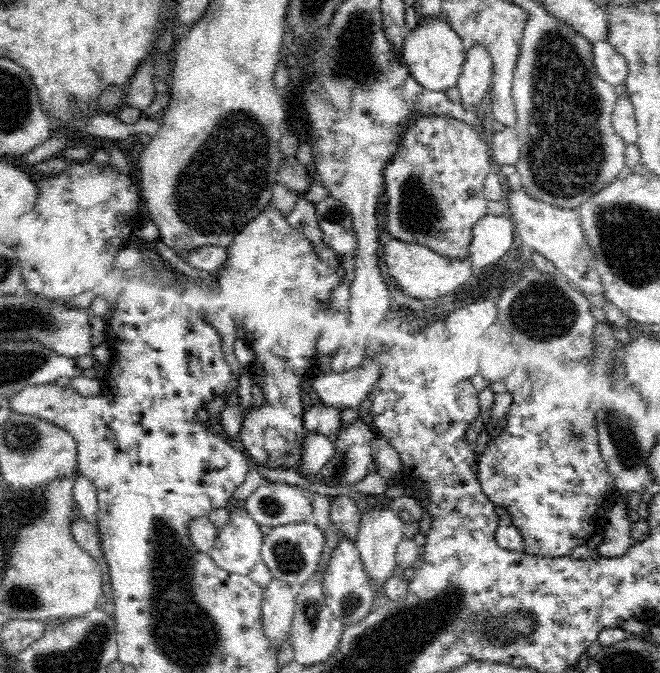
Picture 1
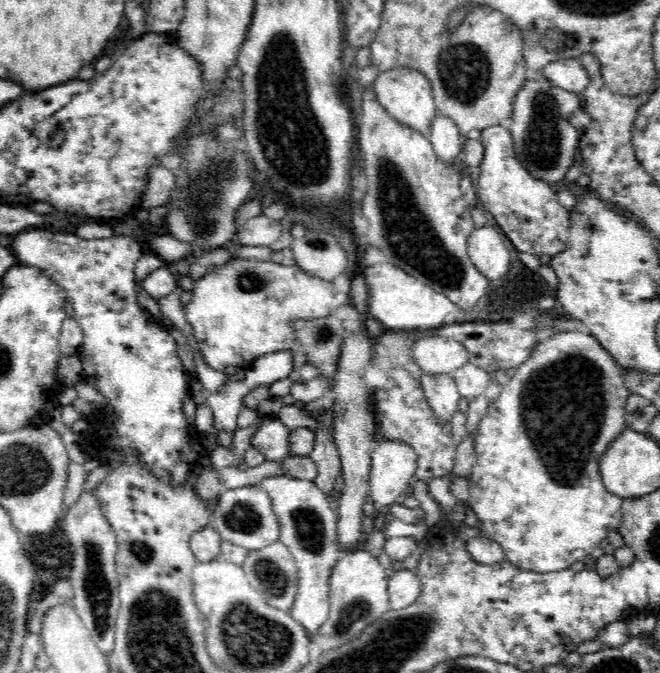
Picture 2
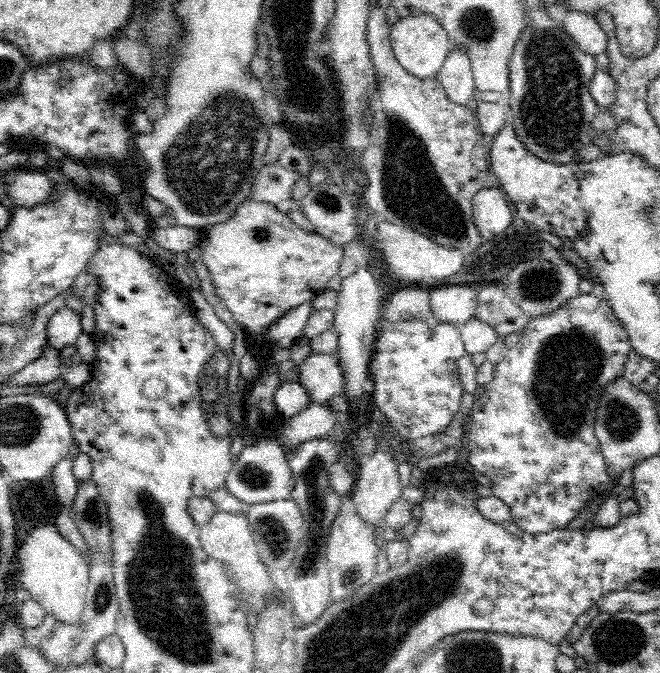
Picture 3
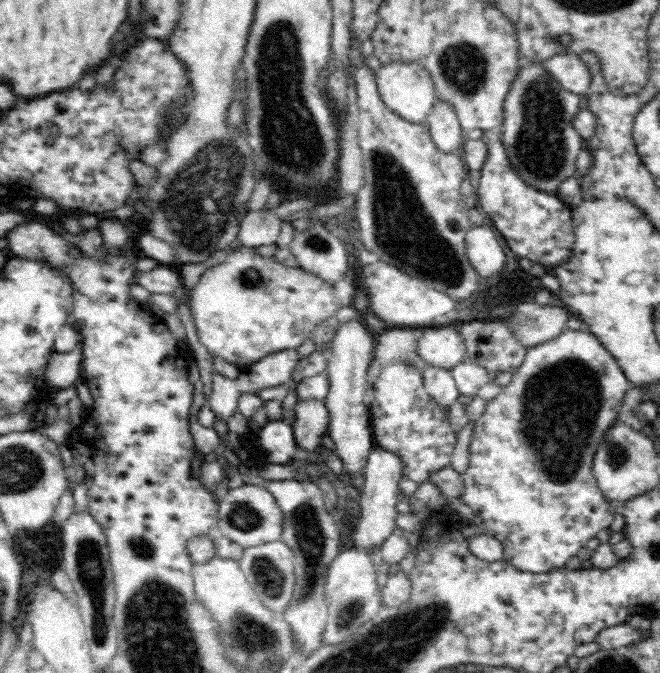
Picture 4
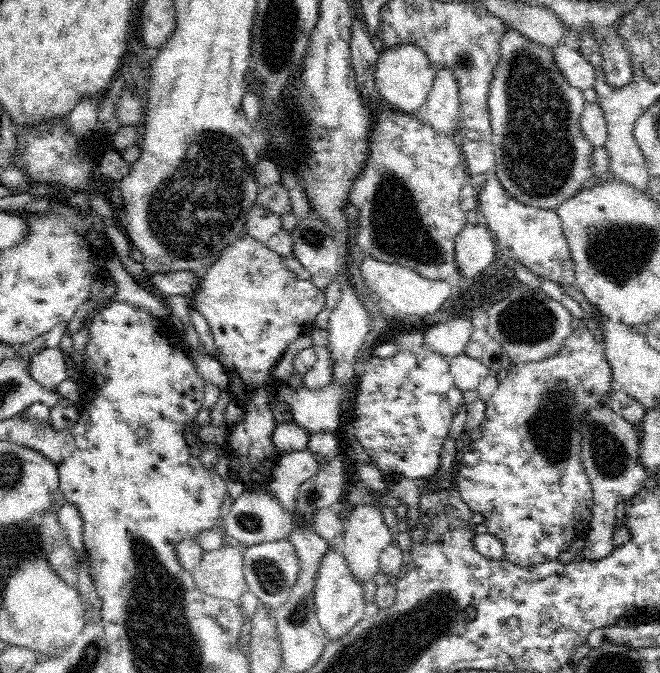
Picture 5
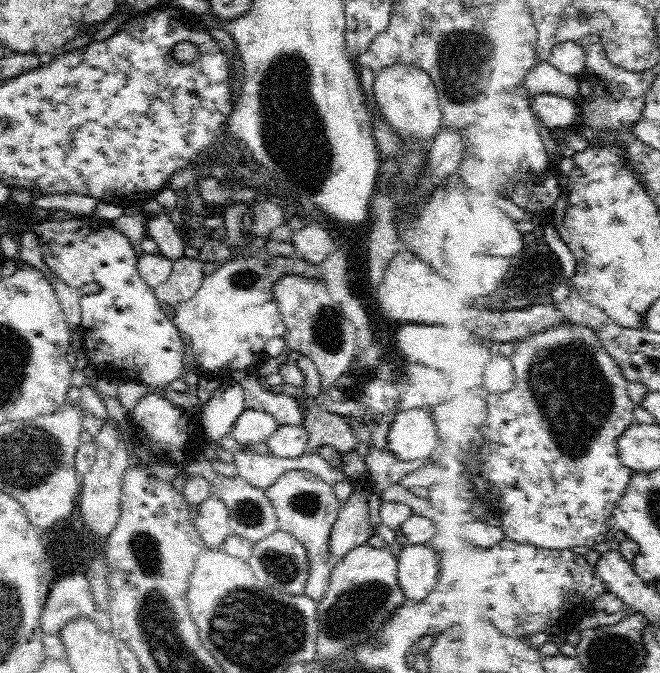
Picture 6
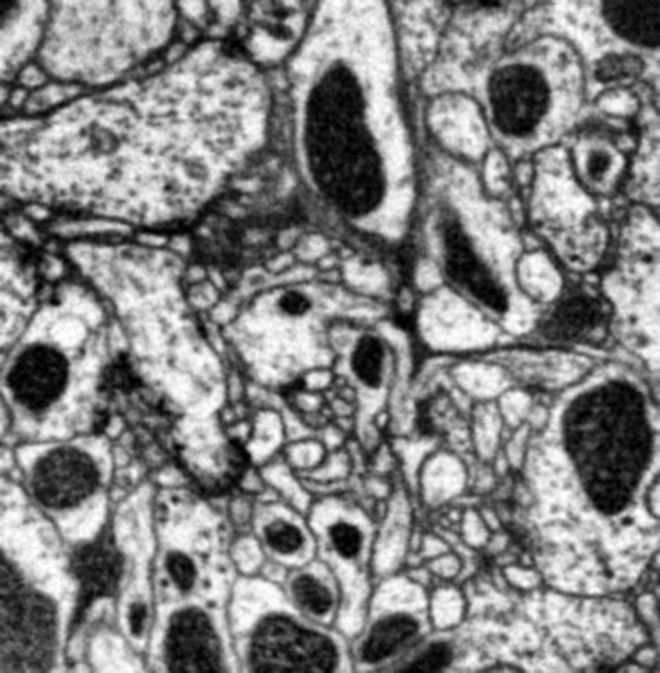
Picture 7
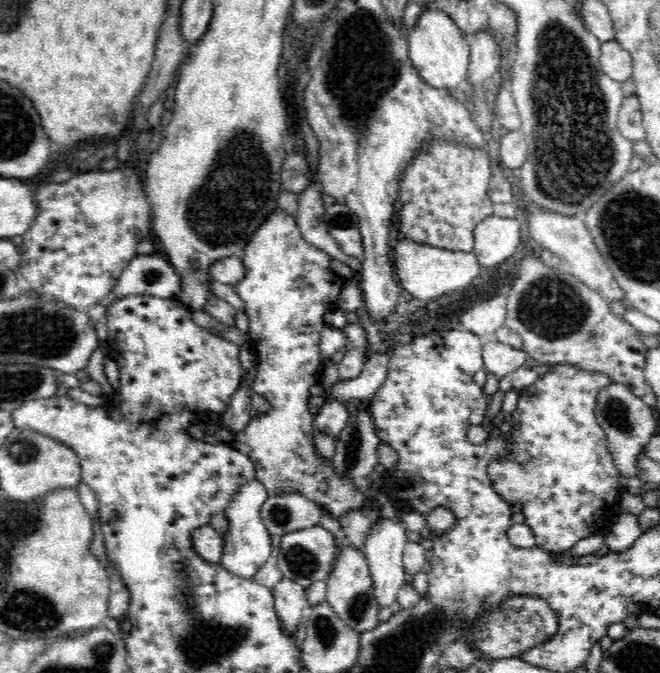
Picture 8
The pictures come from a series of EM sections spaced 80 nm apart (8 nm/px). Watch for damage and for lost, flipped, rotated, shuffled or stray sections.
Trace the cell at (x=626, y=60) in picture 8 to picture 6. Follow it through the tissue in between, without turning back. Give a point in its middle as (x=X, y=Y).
(x=569, y=58)

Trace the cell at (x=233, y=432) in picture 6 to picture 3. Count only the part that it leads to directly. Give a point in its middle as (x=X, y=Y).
(x=291, y=399)

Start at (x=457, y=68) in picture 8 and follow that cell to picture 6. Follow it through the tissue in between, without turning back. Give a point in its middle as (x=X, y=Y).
(x=407, y=96)

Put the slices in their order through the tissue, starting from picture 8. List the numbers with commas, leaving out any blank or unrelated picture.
8, 1, 5, 3, 4, 2, 7, 6

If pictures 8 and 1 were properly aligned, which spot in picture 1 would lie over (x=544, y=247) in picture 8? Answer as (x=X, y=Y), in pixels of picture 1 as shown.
(x=533, y=247)

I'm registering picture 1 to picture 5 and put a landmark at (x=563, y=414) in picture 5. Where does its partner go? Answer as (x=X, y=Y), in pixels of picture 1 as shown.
(x=589, y=410)

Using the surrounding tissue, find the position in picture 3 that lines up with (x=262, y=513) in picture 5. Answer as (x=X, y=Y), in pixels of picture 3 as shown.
(x=269, y=472)

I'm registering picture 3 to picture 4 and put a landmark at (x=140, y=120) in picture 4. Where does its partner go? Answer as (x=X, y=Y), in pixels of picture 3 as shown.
(x=153, y=77)

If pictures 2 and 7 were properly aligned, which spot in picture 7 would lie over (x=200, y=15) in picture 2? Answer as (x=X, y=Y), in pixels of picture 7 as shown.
(x=256, y=28)

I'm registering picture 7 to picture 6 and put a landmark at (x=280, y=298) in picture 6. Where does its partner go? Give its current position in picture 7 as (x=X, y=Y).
(x=325, y=328)

